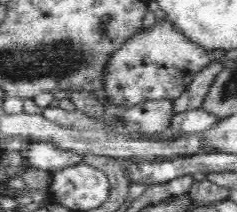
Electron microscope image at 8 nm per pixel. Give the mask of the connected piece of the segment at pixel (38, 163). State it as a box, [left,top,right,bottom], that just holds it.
[27,142,82,177]

